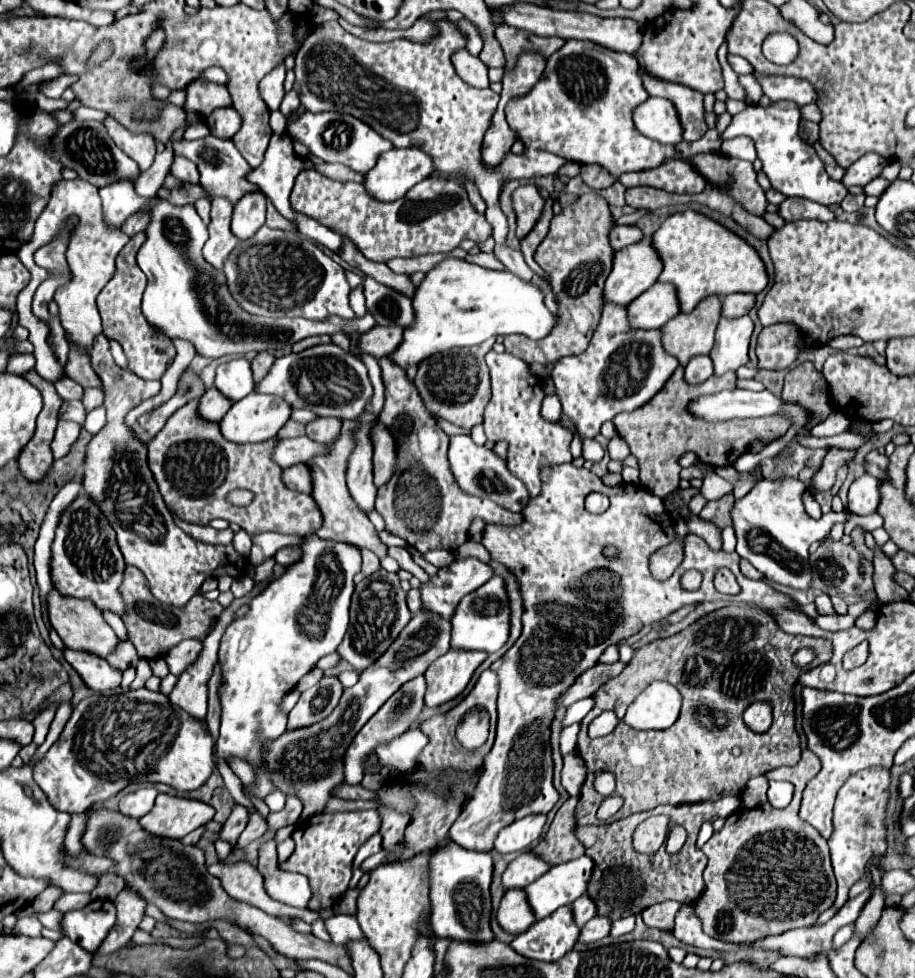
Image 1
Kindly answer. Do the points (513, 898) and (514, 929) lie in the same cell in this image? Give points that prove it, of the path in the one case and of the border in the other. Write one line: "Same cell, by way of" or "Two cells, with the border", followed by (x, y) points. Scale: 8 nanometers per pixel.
Same cell, by way of (508, 914)

